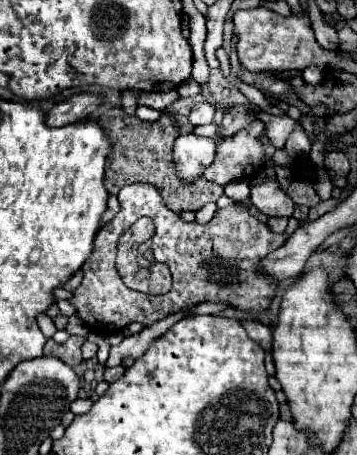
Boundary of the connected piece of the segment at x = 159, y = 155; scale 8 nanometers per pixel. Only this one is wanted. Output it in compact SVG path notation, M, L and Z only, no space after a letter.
M110 107L98 117L98 123L104 127L106 133L110 133L108 137L112 141L112 153L108 155L104 179L110 195L116 195L120 187L130 183L152 183L162 191L164 203L172 211L180 213L188 209L198 211L202 205L216 201L224 193L224 187L214 185L204 177L198 177L198 181L190 181L190 185L182 185L182 181L178 181L178 173L174 173L172 145L176 141L176 135L180 133L180 127L174 113L162 111L158 121L148 123L136 115L128 115L122 107Z

